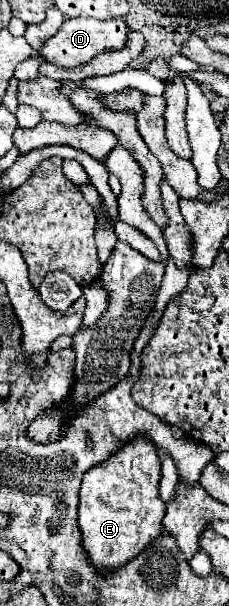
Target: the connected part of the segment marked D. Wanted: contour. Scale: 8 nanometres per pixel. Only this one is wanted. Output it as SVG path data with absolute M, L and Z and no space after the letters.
M69 19L61 25L61 29L45 41L41 55L51 61L57 67L79 67L89 63L93 57L97 57L103 51L109 49L123 49L129 39L129 27L121 19L109 19L109 21L97 21L97 19Z

